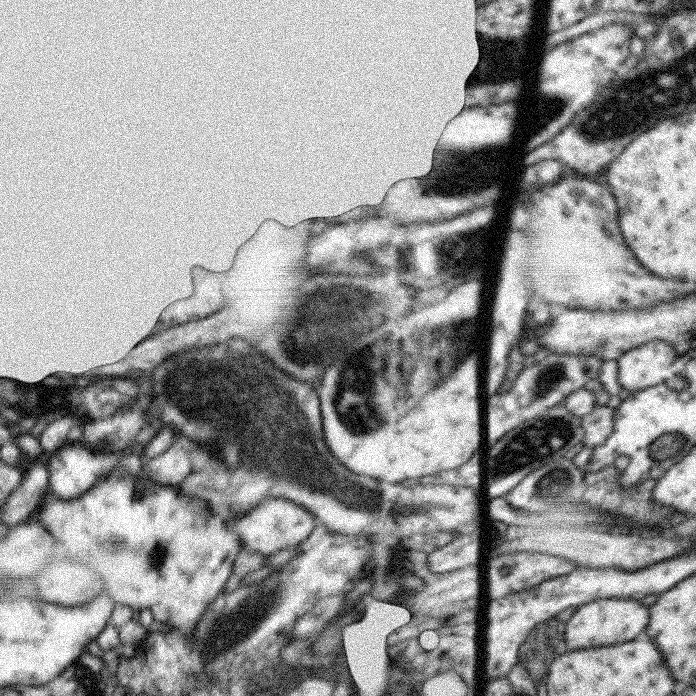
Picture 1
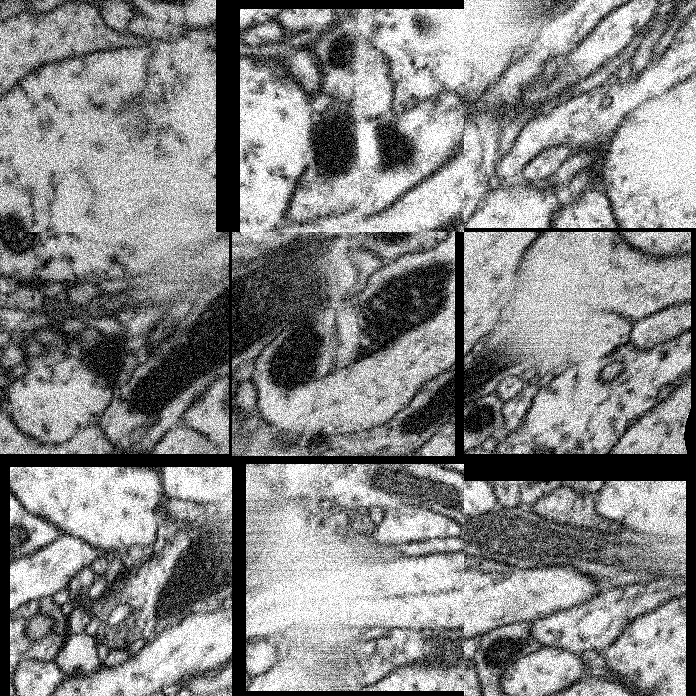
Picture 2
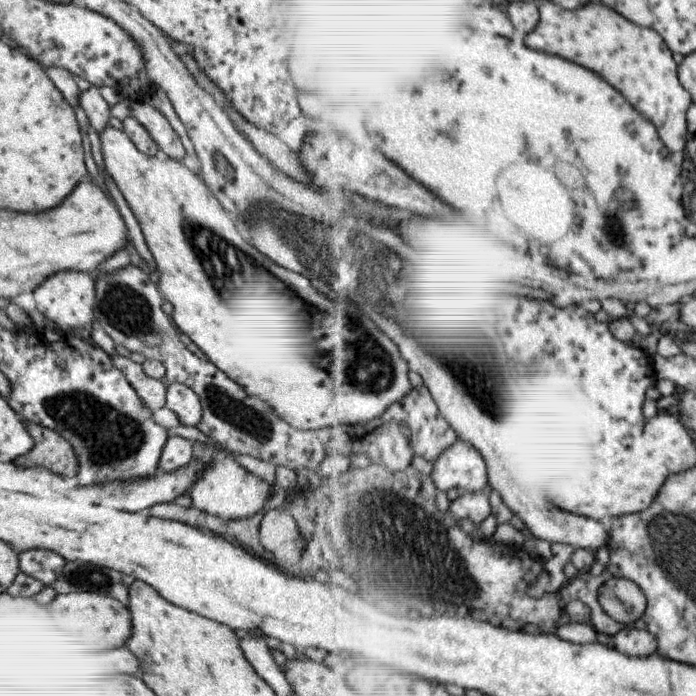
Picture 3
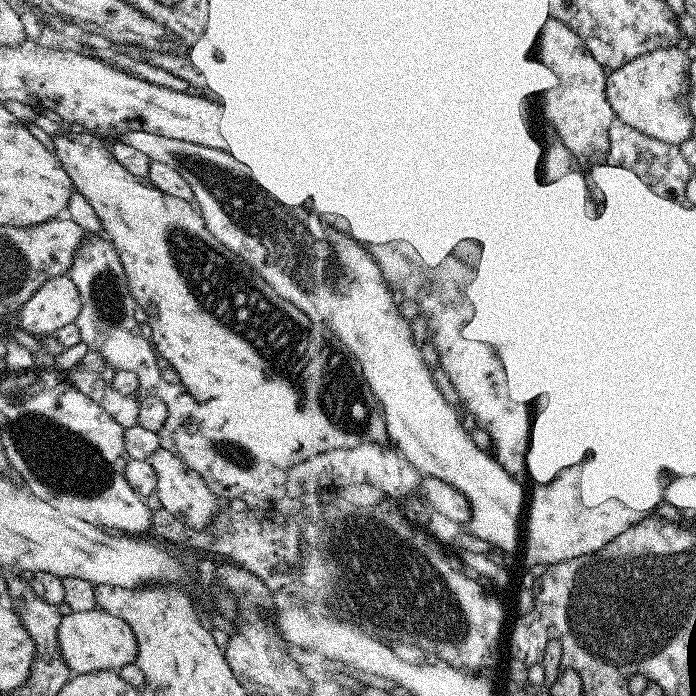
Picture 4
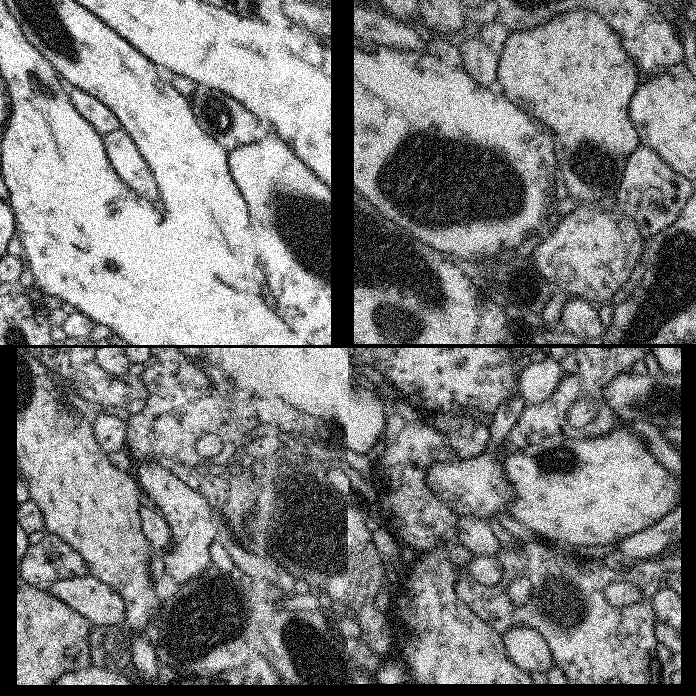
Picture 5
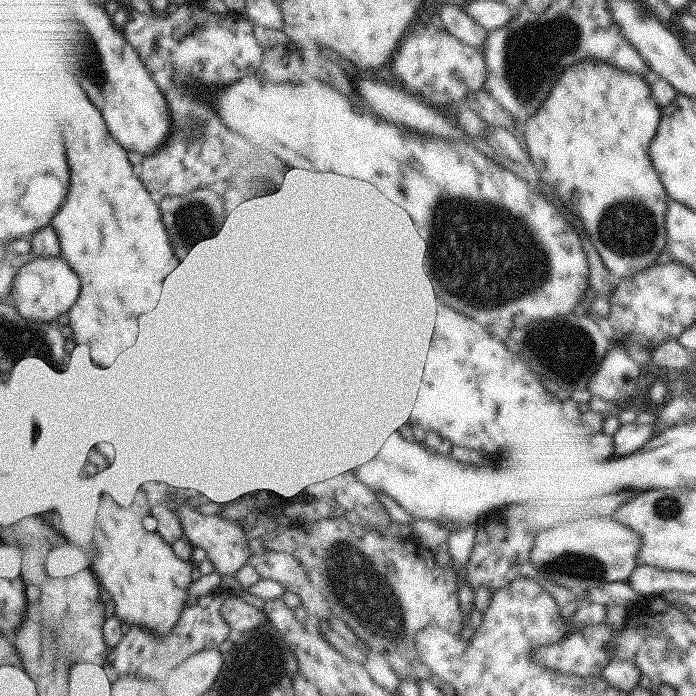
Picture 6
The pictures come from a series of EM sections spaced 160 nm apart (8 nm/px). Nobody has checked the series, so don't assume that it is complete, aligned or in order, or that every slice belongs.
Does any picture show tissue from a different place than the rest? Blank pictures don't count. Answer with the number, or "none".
none

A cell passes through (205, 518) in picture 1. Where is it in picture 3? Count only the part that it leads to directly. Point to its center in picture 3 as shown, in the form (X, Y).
(606, 484)

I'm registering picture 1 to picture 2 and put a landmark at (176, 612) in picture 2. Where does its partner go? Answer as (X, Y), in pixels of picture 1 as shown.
(211, 671)

